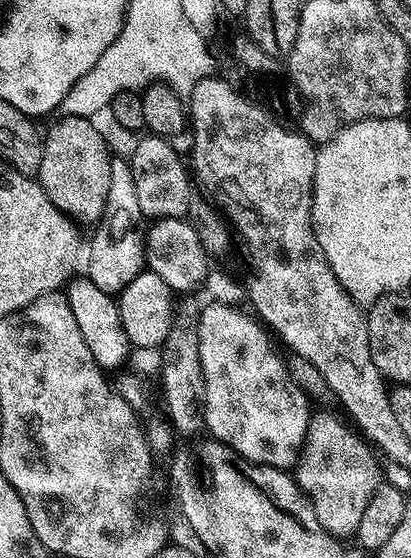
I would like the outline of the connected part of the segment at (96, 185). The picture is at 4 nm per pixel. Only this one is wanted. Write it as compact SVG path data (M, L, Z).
M61 116L59 123L54 123L44 135L42 144L42 160L37 173L37 180L44 193L48 193L48 201L56 205L65 215L70 216L75 224L97 224L104 213L104 205L108 201L108 185L112 181L112 152L106 144L106 139L93 127L91 120L84 116Z

